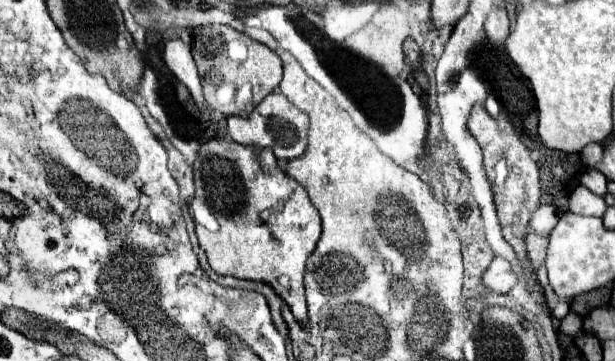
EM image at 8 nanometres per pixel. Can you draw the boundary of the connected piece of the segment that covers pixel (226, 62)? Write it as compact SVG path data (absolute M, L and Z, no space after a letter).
M201 26L193 32L193 58L199 68L207 104L225 114L247 116L281 82L281 58L265 44L231 26Z

